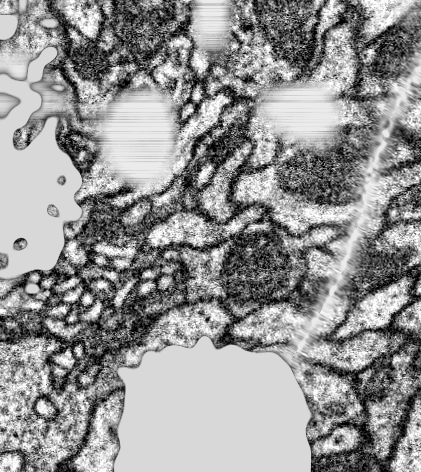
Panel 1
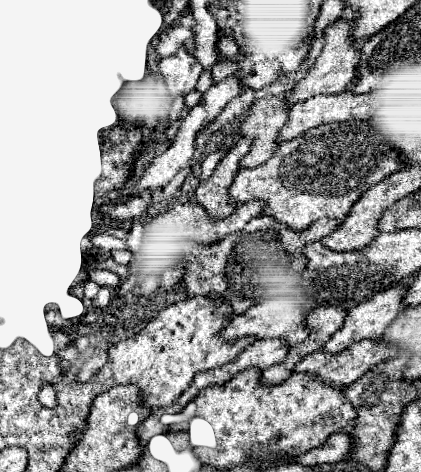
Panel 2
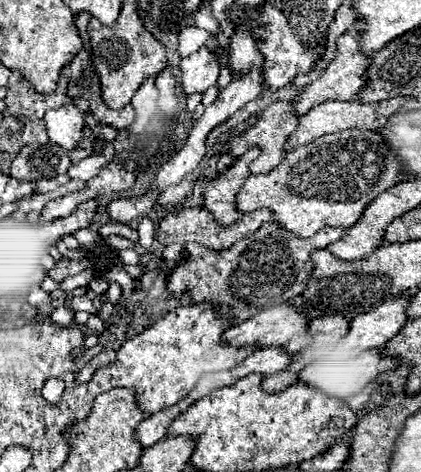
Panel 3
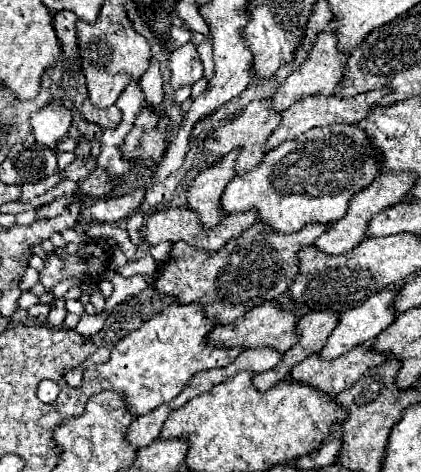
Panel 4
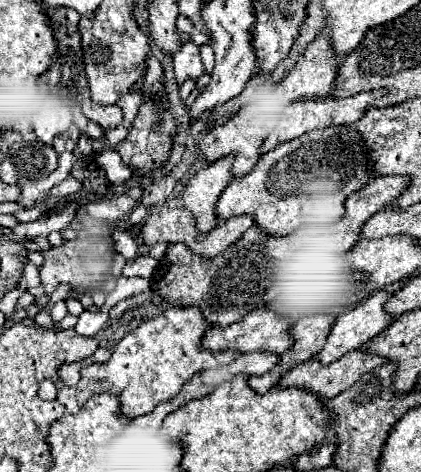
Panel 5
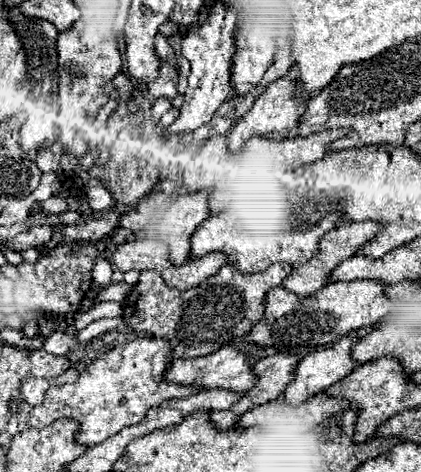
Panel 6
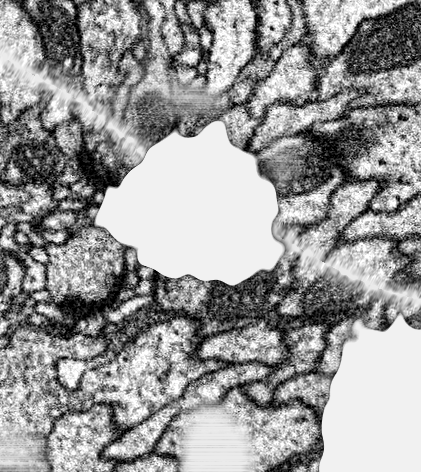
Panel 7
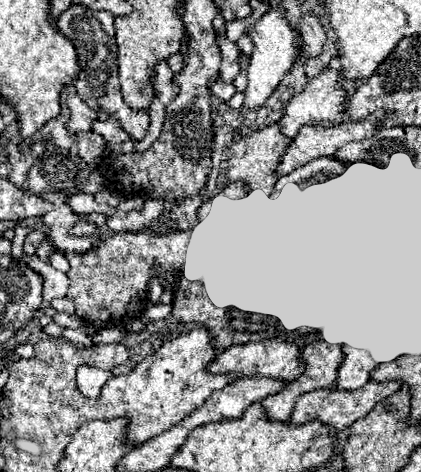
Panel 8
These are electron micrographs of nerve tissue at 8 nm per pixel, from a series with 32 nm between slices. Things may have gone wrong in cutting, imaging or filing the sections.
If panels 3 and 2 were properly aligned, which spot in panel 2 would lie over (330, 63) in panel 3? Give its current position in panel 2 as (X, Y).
(314, 57)

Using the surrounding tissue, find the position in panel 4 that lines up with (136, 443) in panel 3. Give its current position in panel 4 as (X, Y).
(132, 443)

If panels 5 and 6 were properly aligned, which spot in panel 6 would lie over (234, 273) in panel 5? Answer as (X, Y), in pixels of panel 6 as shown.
(208, 305)

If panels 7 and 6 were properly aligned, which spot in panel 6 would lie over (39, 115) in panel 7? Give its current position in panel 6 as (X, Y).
(18, 128)

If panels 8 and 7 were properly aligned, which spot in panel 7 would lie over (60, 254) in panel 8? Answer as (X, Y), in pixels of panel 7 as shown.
(37, 244)

